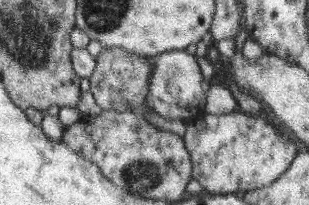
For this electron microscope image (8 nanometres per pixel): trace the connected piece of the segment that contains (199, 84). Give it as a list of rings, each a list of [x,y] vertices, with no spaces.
[[[175,50],[157,55],[154,60],[154,72],[151,76],[150,92],[145,109],[155,109],[167,119],[192,121],[205,112],[207,91],[211,84],[199,65],[198,58],[184,50]]]

